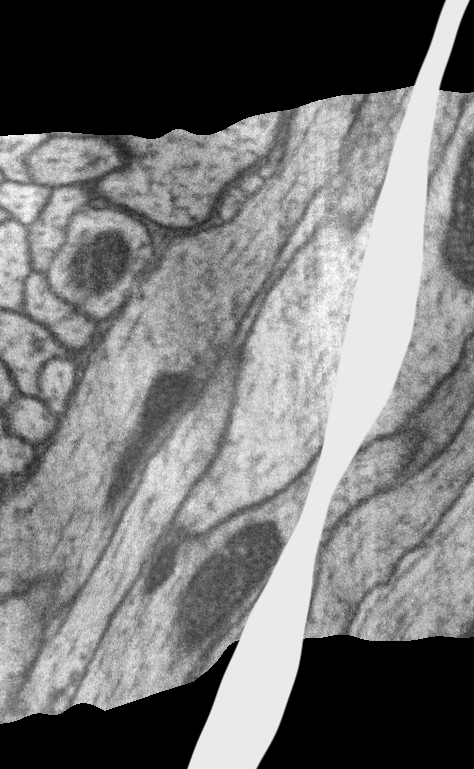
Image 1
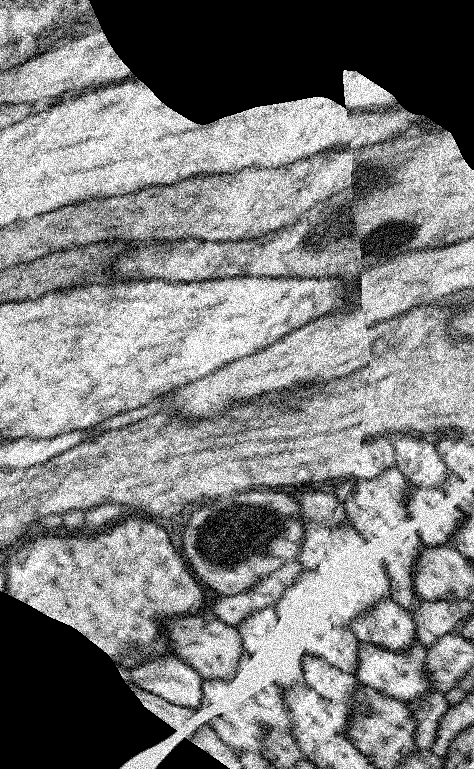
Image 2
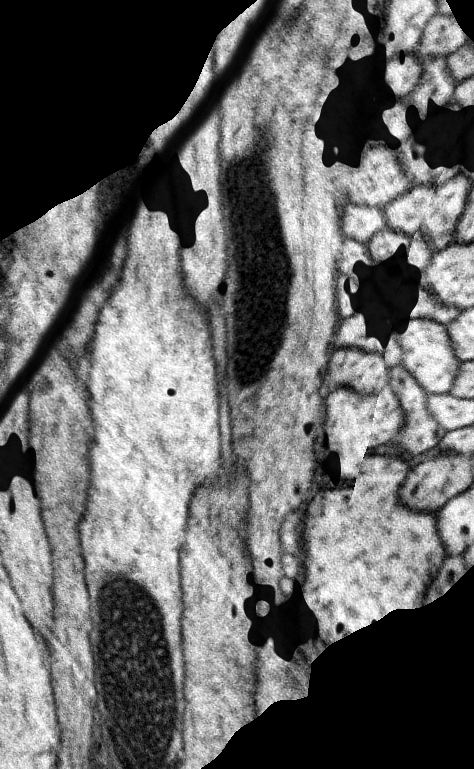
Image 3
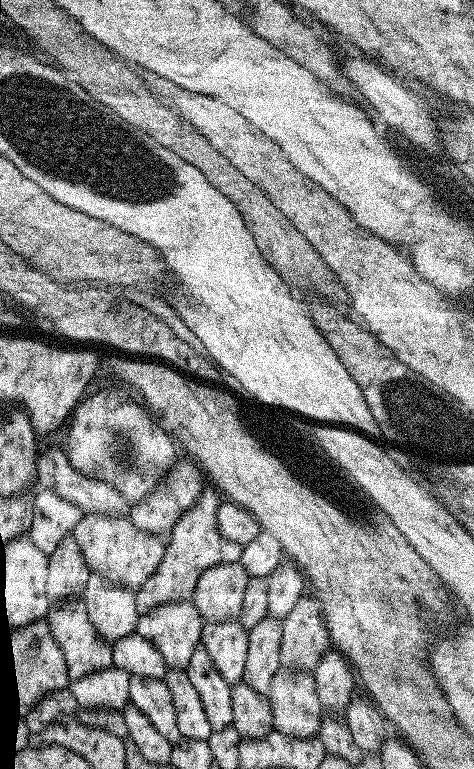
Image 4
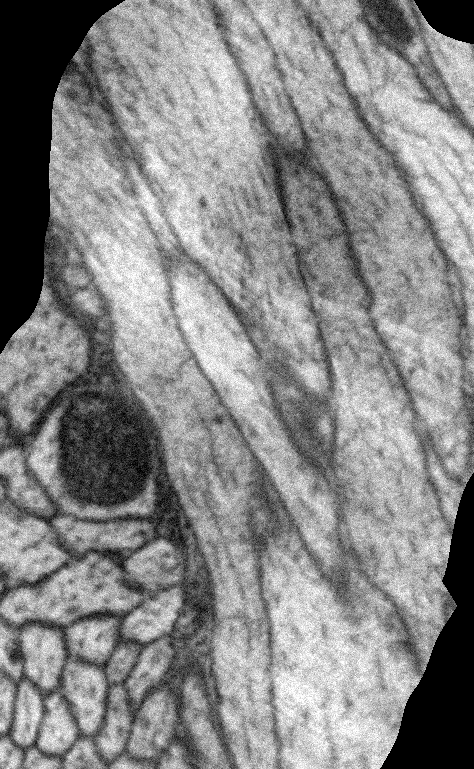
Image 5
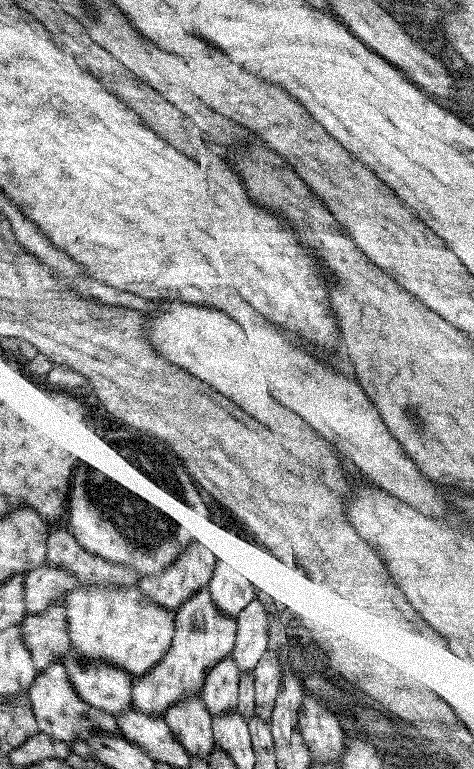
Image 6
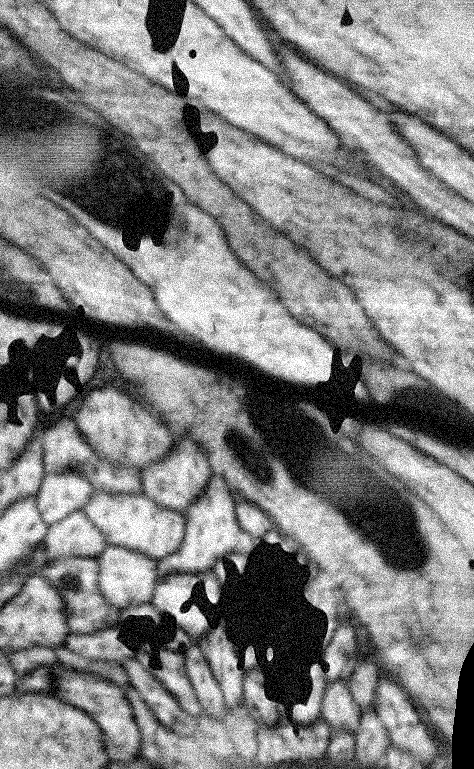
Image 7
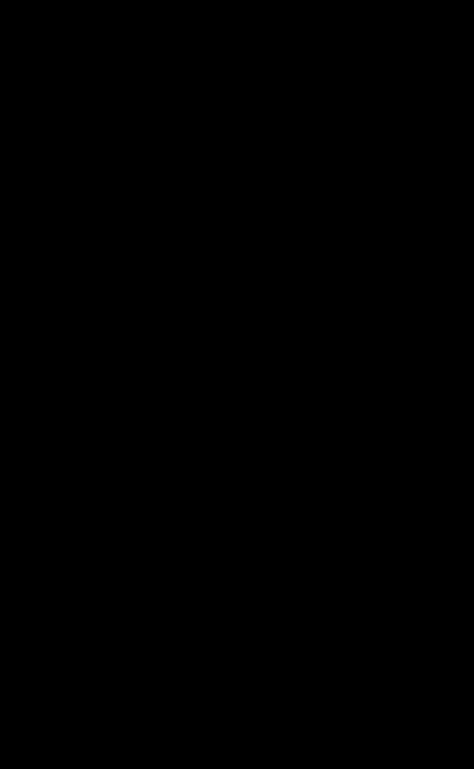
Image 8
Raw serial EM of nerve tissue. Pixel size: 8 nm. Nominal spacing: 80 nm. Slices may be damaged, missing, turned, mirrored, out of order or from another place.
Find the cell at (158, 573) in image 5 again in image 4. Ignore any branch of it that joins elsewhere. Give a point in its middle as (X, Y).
(236, 523)

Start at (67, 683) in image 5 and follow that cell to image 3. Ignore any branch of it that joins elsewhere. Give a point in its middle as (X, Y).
(437, 218)

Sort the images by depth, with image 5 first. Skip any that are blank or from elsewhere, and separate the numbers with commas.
5, 6, 2, 1, 4, 3, 7

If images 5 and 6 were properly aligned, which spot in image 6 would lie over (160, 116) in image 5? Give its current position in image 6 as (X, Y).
(43, 179)

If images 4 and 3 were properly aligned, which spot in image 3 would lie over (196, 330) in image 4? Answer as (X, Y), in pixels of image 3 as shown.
(218, 477)

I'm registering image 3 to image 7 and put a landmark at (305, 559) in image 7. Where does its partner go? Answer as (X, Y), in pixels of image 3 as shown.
(334, 222)

